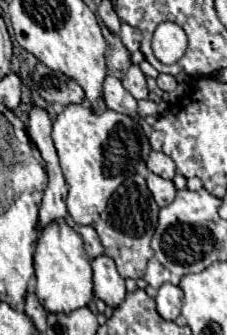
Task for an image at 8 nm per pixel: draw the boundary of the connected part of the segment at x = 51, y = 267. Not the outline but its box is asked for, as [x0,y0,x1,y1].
[33,219,93,313]

